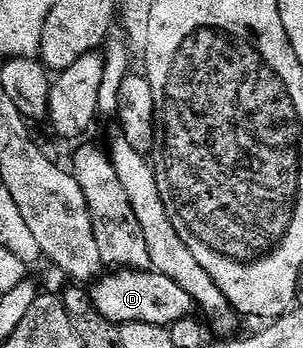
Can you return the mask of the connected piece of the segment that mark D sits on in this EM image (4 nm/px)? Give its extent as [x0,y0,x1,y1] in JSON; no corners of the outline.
[89,270,196,328]

